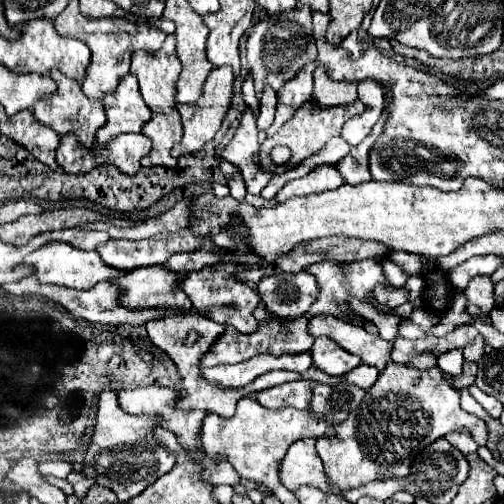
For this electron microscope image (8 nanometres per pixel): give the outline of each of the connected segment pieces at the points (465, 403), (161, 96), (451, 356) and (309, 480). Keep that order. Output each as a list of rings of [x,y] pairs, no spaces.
[[[461,389],[461,407],[463,407],[465,411],[469,411],[469,413],[481,417],[481,419],[489,425],[489,429],[493,431],[493,421],[491,421],[491,417],[489,417],[489,415],[485,413],[485,409],[471,397],[471,393],[469,393],[467,389]]]
[[[167,35],[163,47],[157,53],[147,53],[147,51],[135,51],[135,55],[131,55],[131,73],[137,75],[139,79],[139,87],[141,87],[141,95],[145,99],[145,103],[151,109],[151,119],[143,125],[143,135],[147,135],[153,141],[153,149],[141,159],[143,167],[151,167],[151,165],[163,165],[163,167],[175,167],[177,159],[171,157],[171,147],[181,139],[183,135],[183,127],[181,127],[181,115],[175,107],[175,83],[179,79],[181,73],[181,63],[175,51],[175,35]]]
[[[451,349],[447,353],[441,353],[437,365],[441,371],[449,373],[449,375],[457,375],[461,371],[461,361],[463,361],[463,349]]]
[[[315,439],[295,441],[289,447],[281,463],[279,477],[287,489],[297,489],[299,485],[313,485],[313,487],[333,493],[327,483],[323,463],[315,451]]]

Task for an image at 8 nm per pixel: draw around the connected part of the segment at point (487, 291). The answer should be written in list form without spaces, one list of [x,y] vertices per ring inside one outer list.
[[[477,275],[469,281],[469,287],[465,289],[465,295],[469,299],[467,311],[469,315],[487,315],[495,307],[493,299],[493,281],[489,275]]]

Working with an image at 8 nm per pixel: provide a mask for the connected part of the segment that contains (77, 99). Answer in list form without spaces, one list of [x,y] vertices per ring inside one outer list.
[[[51,71],[49,75],[57,83],[57,91],[55,91],[55,95],[51,95],[51,99],[45,99],[43,103],[35,103],[35,107],[33,107],[35,119],[39,123],[51,127],[59,135],[75,131],[79,135],[81,143],[91,147],[93,141],[95,141],[95,131],[105,123],[103,103],[87,99],[87,95],[83,95],[83,91],[81,91],[81,83],[75,81],[75,79],[67,79],[61,71]]]

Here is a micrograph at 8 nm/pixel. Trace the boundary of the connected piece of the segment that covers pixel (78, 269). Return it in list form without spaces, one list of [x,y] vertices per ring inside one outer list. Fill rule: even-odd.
[[[49,243],[47,247],[37,249],[27,257],[27,263],[35,267],[35,277],[41,283],[55,283],[73,289],[91,289],[99,281],[109,281],[123,275],[123,271],[115,271],[115,267],[107,267],[107,263],[99,259],[97,251],[81,251],[67,243]]]

